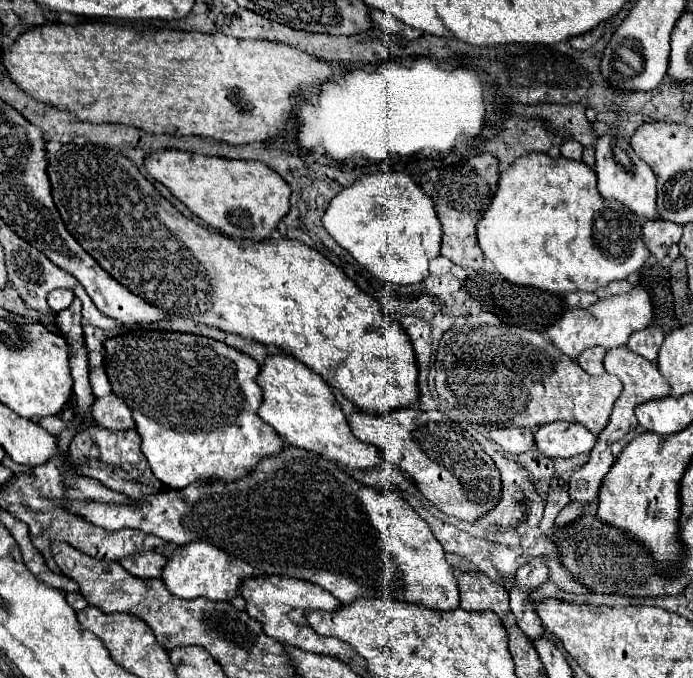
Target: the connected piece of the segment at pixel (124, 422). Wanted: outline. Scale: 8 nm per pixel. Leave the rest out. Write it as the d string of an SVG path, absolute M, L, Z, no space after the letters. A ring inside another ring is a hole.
M106 395L98 397L92 405L92 417L100 427L108 427L112 431L128 431L134 429L132 411L120 397Z

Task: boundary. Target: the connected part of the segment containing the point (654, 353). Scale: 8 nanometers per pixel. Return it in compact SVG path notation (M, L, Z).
M650 325L650 327L642 329L642 331L632 333L632 337L630 337L630 341L628 341L626 347L628 347L632 353L638 353L638 355L646 357L648 361L656 361L662 341L664 341L662 329Z

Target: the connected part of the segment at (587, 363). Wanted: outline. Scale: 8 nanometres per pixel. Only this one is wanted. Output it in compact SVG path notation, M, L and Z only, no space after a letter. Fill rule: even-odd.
M586 349L576 361L578 365L588 373L588 375L594 375L594 377L600 377L606 373L604 369L604 355L606 355L606 349Z

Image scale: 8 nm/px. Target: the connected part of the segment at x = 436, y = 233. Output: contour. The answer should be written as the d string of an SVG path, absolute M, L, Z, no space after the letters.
M403 172L362 175L334 197L322 223L334 241L366 271L390 283L414 285L424 281L430 275L428 263L440 255L442 229L434 205L413 178Z

